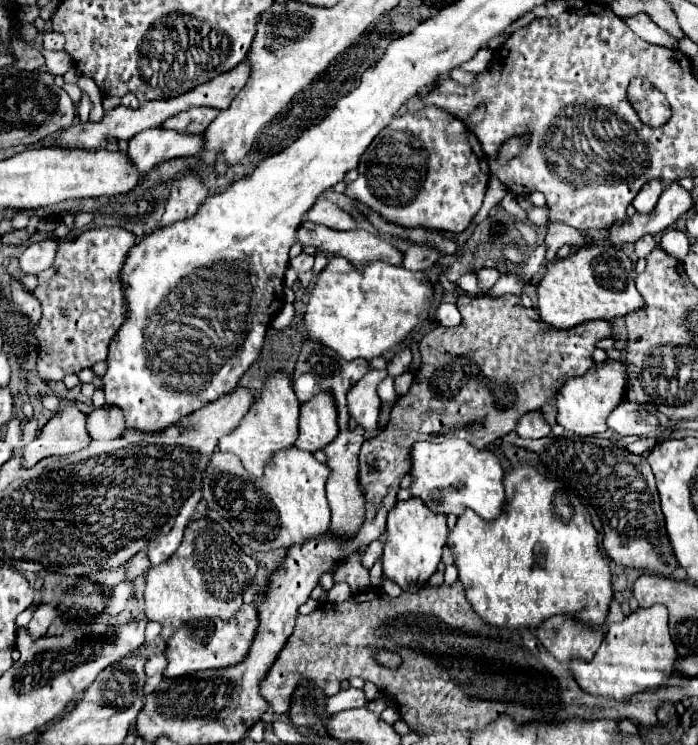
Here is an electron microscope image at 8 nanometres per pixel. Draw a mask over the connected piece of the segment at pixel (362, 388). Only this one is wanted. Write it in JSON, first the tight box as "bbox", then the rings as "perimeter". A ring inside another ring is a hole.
{"bbox":[348,370,386,430],"perimeter":[[[370,370],[364,378],[356,382],[356,386],[348,392],[348,412],[364,430],[378,428],[378,412],[380,398],[376,394],[376,386],[386,378],[386,370]]]}

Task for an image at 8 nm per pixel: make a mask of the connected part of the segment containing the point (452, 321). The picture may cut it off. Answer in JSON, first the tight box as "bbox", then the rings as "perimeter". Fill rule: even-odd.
{"bbox":[434,304,460,328],"perimeter":[[[440,304],[436,314],[434,314],[434,322],[438,326],[444,326],[444,328],[454,328],[460,324],[460,312],[456,308],[456,304]]]}

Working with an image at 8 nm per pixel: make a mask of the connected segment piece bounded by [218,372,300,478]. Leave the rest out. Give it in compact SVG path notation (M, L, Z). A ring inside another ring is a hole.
M272 372L260 390L260 396L254 400L250 410L244 414L242 422L230 434L220 438L218 448L224 452L236 454L242 466L246 468L246 472L260 478L268 458L272 458L276 450L294 446L294 440L298 438L298 416L300 416L300 402L296 400L288 374Z

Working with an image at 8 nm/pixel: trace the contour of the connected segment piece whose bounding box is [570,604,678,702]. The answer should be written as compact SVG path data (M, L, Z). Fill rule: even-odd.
M656 604L652 608L638 608L628 614L618 624L608 624L604 642L590 662L572 660L570 670L582 690L598 696L610 696L618 702L630 698L636 692L658 688L668 674L664 670L674 672L674 664L678 660L678 652L668 632L668 614L664 606Z

